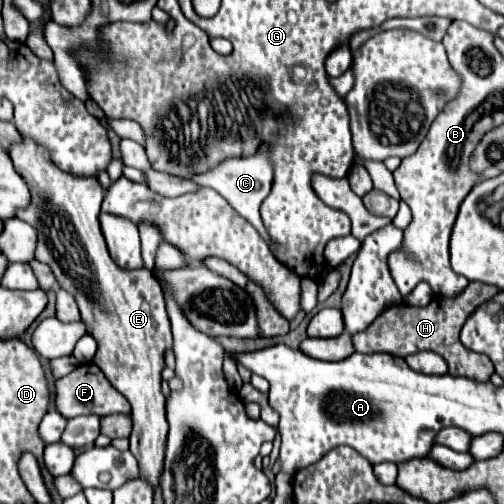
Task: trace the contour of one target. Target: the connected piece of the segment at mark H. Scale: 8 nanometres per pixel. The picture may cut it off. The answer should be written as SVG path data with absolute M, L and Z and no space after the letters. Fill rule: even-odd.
M469 282L469 286L463 292L459 292L457 296L453 296L453 298L437 296L425 308L415 308L409 304L391 306L367 330L353 334L355 350L363 352L363 354L387 352L387 354L401 356L401 358L405 358L417 350L433 350L447 360L449 372L453 376L467 376L467 378L485 382L495 372L491 360L485 354L467 350L459 340L459 332L461 332L461 326L465 324L465 320L469 318L469 314L473 314L473 310L477 310L487 300L491 300L497 292L499 292L497 286L485 286L483 282Z

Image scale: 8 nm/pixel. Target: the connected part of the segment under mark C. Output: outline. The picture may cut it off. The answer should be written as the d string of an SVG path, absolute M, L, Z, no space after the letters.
M263 144L257 150L255 156L225 160L217 168L213 168L213 170L209 170L205 174L197 174L193 178L199 186L209 186L209 188L217 190L221 196L225 196L227 202L263 234L267 244L271 244L271 240L269 240L269 236L267 236L267 232L263 228L263 222L261 222L261 216L259 216L259 206L267 198L267 194L271 190L271 180L273 180L273 168L271 168L271 162L269 162L269 150L271 150L271 146Z

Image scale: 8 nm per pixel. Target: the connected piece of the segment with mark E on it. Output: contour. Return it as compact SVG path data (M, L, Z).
M21 136L19 142L13 142L9 146L9 158L31 192L29 206L17 210L17 218L25 220L37 230L35 258L39 262L45 262L57 278L59 288L63 288L75 298L81 312L81 322L87 326L89 334L97 340L99 346L93 362L103 370L107 380L129 400L133 420L133 432L129 436L131 452L139 462L141 474L145 474L145 478L149 478L149 482L153 482L153 486L157 488L169 428L165 418L165 396L161 392L161 372L165 368L165 352L173 346L171 324L161 286L155 280L153 272L149 272L147 268L121 270L117 264L113 264L113 258L109 258L105 238L99 228L99 208L105 190L95 176L75 176L59 170L53 164L49 152L27 136Z

